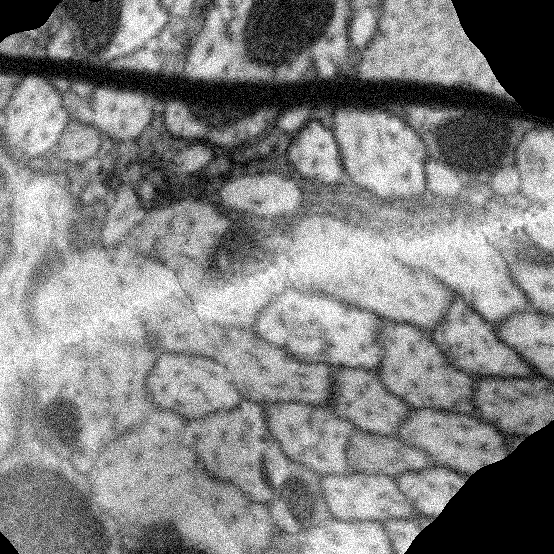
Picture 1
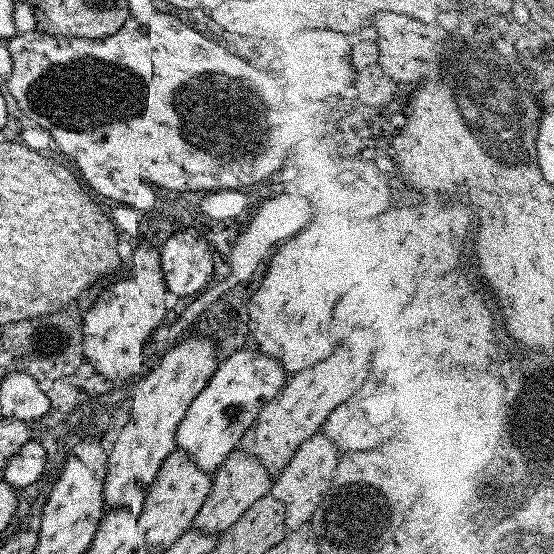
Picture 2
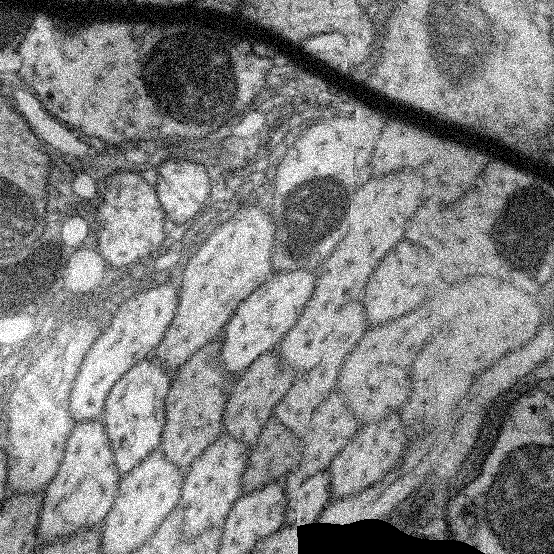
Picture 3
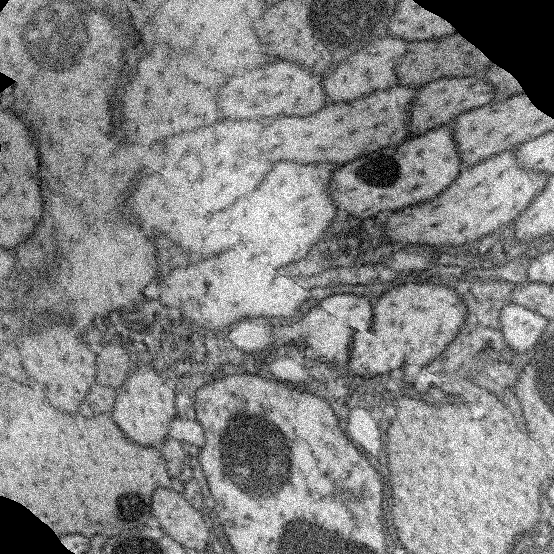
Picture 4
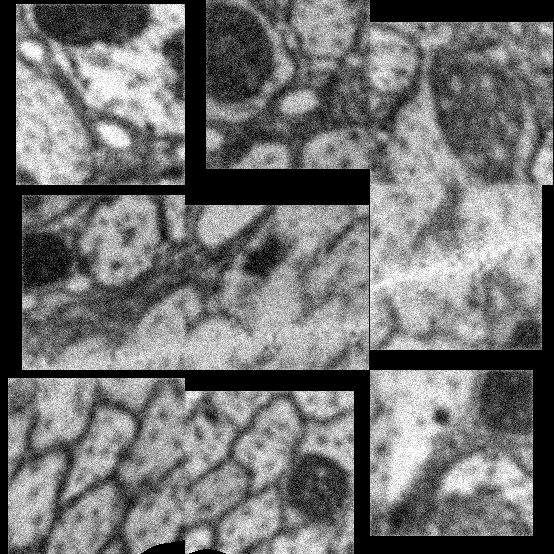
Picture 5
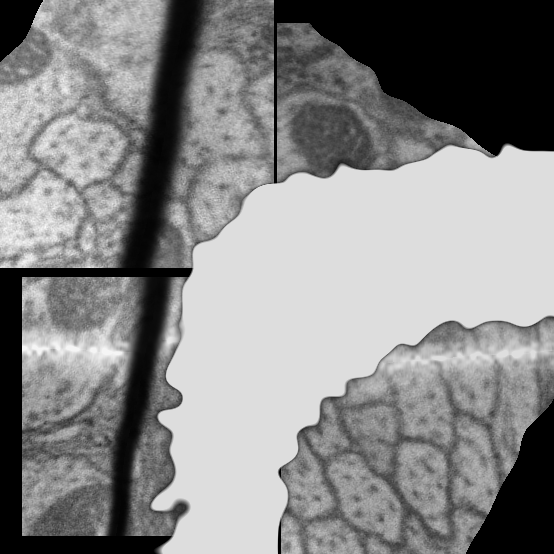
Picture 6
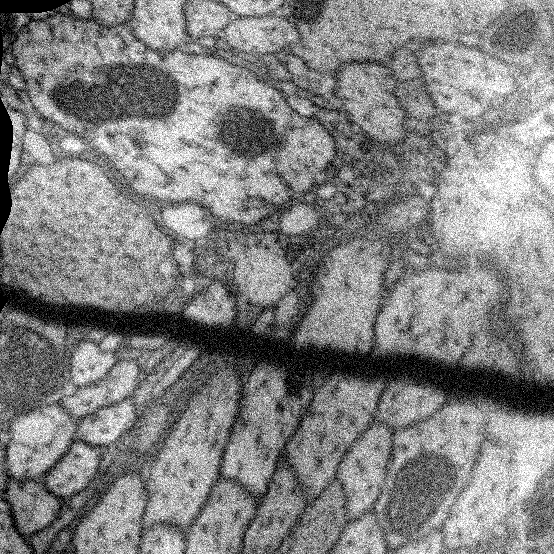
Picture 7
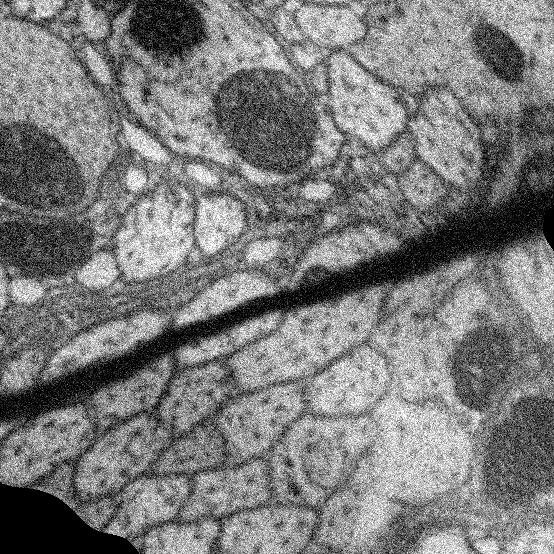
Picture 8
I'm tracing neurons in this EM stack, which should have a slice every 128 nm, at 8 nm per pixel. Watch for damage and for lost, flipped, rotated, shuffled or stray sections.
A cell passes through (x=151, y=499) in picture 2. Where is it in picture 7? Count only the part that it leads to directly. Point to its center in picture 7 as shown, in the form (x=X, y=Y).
(x=212, y=543)

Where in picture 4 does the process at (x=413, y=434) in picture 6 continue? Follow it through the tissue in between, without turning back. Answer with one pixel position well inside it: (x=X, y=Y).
(x=419, y=16)

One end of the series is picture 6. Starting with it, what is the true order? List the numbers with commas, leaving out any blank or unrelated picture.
6, 3, 8, 1, 5, 2, 4, 7

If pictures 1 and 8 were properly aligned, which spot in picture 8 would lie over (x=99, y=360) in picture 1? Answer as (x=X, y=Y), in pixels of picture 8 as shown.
(x=416, y=326)

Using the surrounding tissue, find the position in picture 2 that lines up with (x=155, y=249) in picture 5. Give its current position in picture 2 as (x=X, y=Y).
(x=164, y=290)

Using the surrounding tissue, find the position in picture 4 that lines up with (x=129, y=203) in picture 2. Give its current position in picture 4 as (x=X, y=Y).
(x=365, y=460)

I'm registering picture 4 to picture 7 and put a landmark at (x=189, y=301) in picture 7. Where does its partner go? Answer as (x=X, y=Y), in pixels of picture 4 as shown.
(x=394, y=368)

